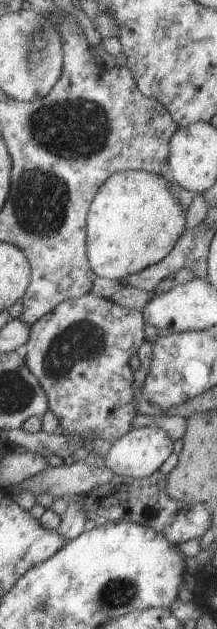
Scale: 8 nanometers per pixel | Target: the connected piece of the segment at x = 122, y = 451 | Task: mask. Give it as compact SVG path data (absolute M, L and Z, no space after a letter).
M154 425L132 428L110 445L103 464L118 476L148 477L172 453L173 441Z

